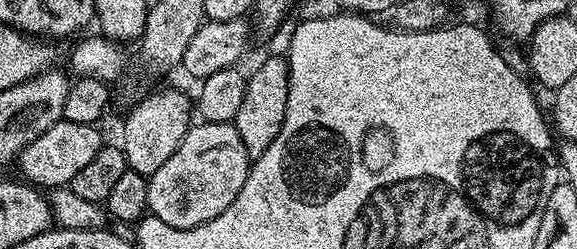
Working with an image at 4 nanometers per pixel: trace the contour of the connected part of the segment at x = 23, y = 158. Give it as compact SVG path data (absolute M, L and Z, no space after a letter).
M60 120L54 126L50 126L46 134L38 134L38 138L30 142L30 146L20 151L18 165L20 164L21 174L19 175L27 183L44 190L55 190L71 185L74 174L80 173L97 156L98 150L105 147L106 140L100 130L94 124Z

